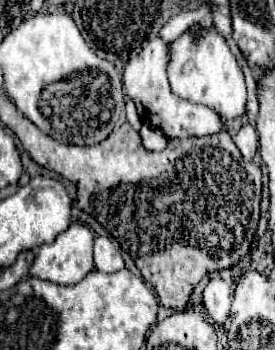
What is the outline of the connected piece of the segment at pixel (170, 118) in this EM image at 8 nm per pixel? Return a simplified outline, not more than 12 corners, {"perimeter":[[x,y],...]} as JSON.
{"perimeter":[[150,38],[124,68],[126,96],[168,138],[218,134],[220,114],[170,90],[170,44]]}

